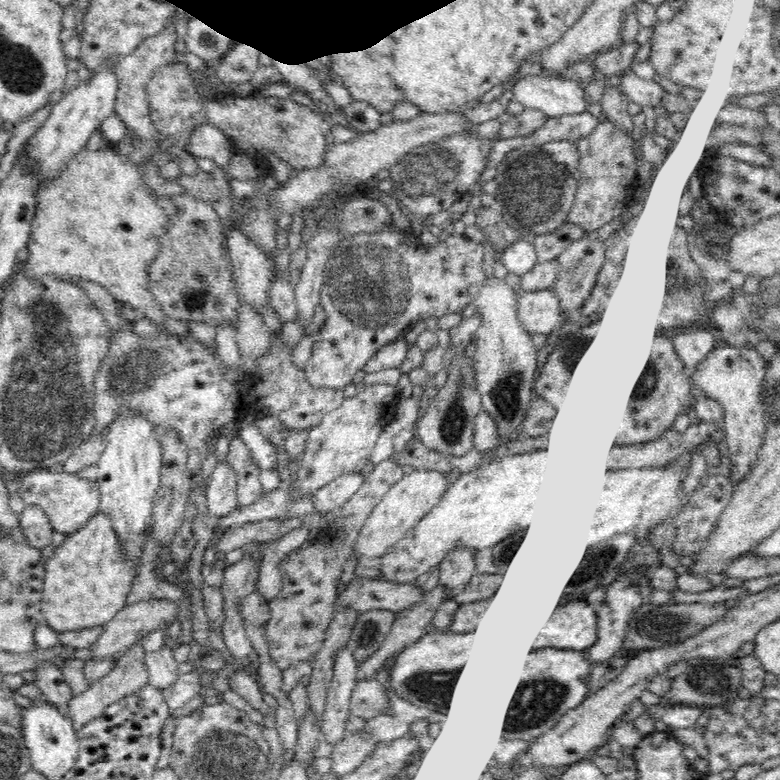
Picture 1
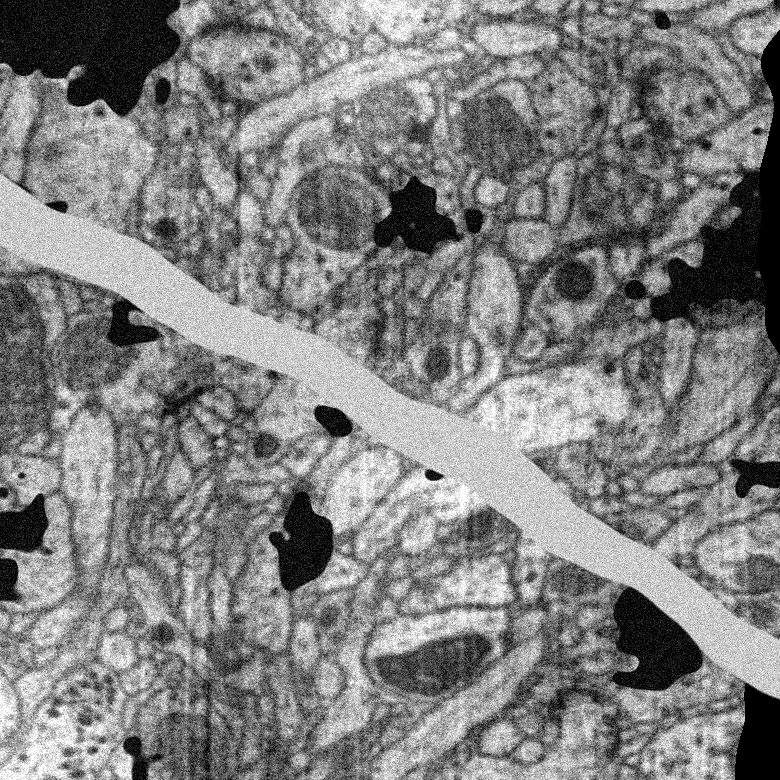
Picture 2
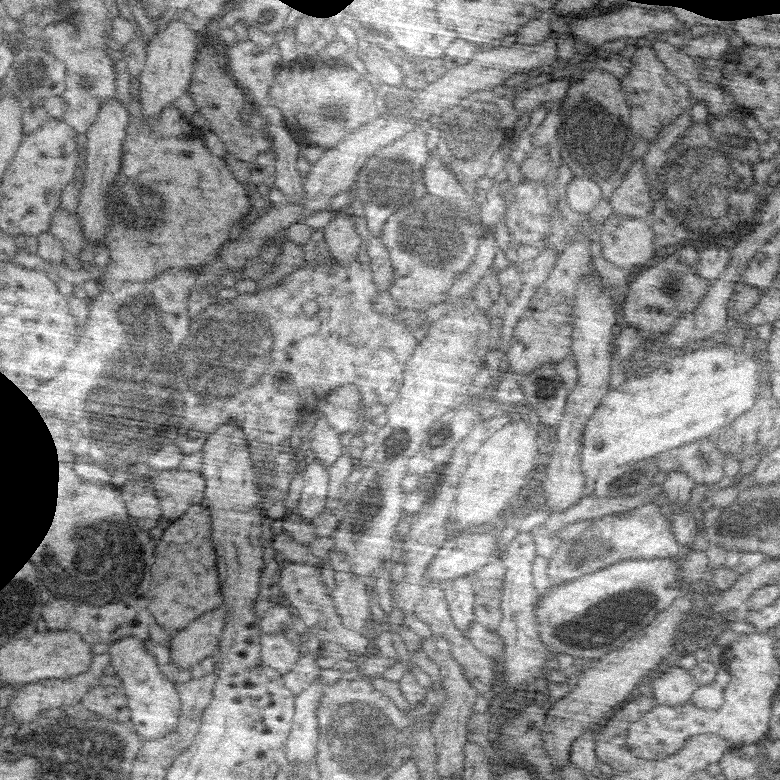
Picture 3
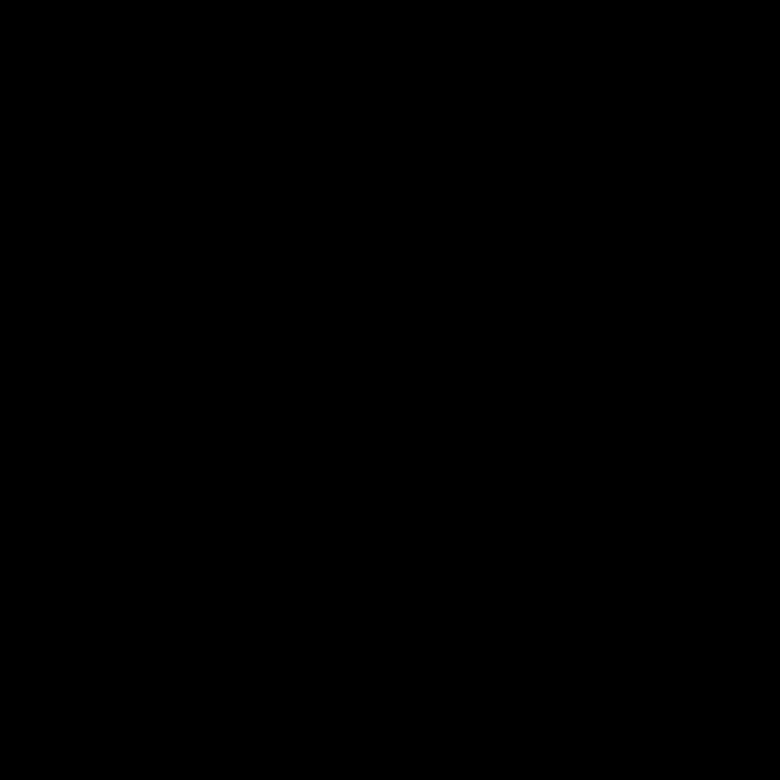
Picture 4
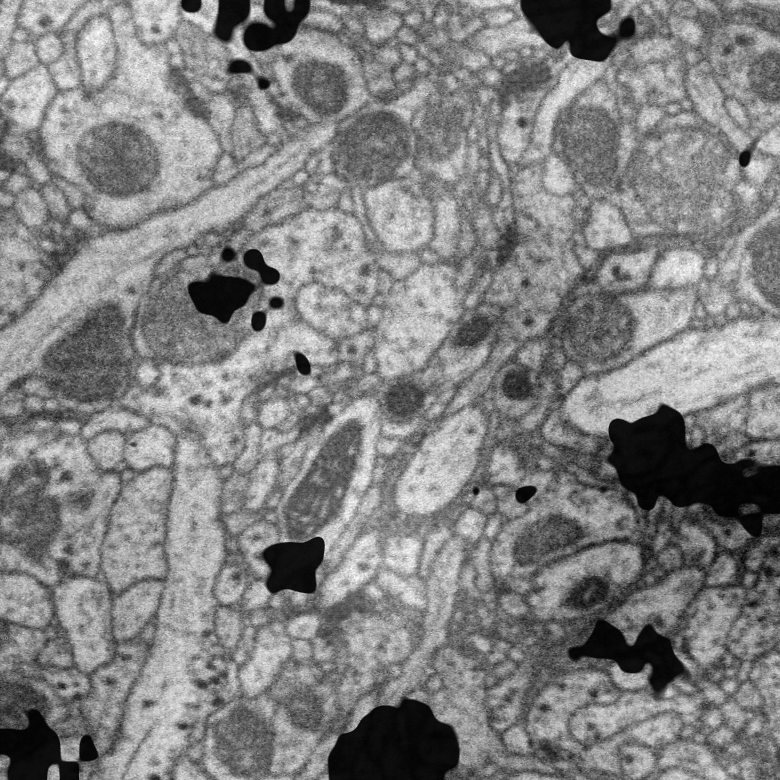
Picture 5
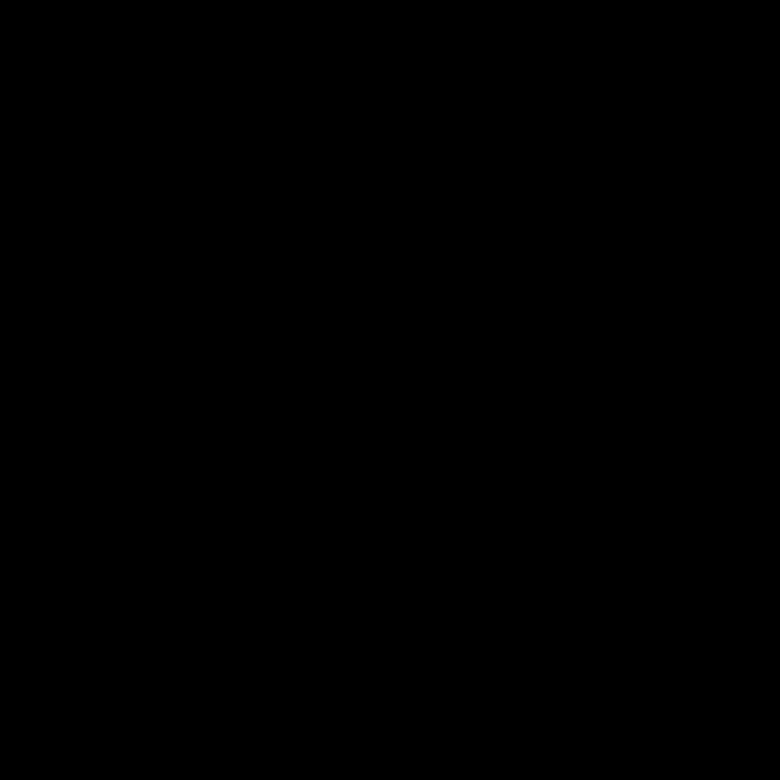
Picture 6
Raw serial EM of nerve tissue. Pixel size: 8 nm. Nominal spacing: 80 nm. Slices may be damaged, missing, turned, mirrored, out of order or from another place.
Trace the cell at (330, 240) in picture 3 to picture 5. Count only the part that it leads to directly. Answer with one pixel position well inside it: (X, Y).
(321, 192)

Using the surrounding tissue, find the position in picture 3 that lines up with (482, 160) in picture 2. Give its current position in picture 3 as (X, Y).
(574, 157)

